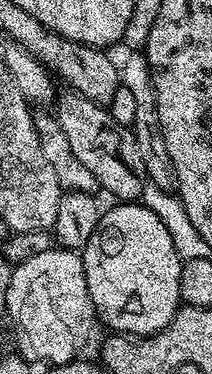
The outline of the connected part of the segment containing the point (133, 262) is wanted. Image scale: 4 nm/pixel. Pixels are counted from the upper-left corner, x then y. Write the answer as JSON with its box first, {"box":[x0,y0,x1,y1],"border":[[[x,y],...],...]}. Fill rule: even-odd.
{"box":[80,200,183,336],"border":[[[125,200],[120,204],[113,204],[108,211],[102,213],[101,218],[97,222],[95,232],[91,232],[91,240],[87,240],[85,249],[80,251],[83,262],[83,268],[86,270],[87,290],[90,292],[91,304],[94,305],[96,317],[105,326],[110,326],[110,331],[124,334],[126,336],[148,336],[158,334],[163,328],[167,328],[167,324],[176,316],[179,307],[182,305],[179,296],[179,272],[181,271],[181,263],[183,259],[175,252],[175,244],[171,244],[171,232],[167,232],[167,228],[163,228],[163,220],[159,220],[159,216],[155,216],[155,212],[151,212],[151,208],[147,208],[143,204],[138,204],[133,200]]]}

